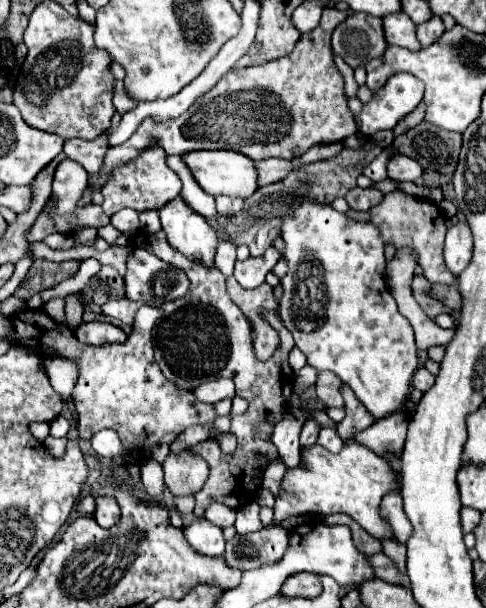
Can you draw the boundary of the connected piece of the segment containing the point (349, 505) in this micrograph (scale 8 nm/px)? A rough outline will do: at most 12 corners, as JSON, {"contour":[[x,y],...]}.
{"contour":[[321,444],[287,468],[275,524],[295,514],[349,514],[373,538],[395,470],[369,448]]}

